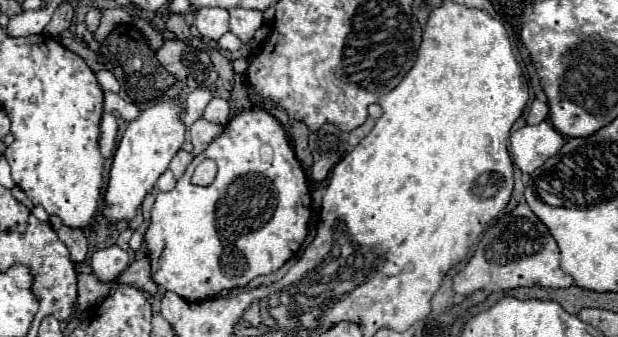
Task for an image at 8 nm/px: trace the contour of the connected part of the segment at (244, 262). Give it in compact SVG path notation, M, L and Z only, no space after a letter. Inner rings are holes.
M248 109L238 113L218 135L208 149L194 157L178 185L168 193L158 193L152 207L150 227L144 241L150 257L150 273L156 285L180 295L186 301L198 301L216 295L222 289L246 287L258 275L268 275L280 269L298 251L308 233L310 191L306 175L296 159L286 131L268 111ZM202 159L214 159L218 165L216 181L210 187L190 183L192 171Z

